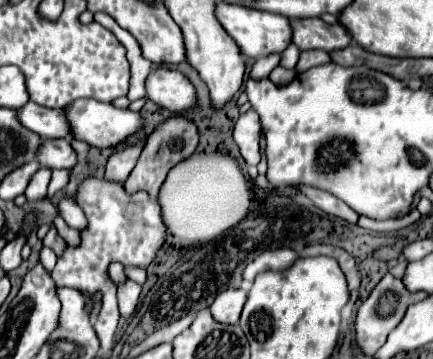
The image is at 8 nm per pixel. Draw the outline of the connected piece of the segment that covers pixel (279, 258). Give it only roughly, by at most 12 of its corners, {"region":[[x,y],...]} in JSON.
{"region":[[290,248],[266,250],[242,272],[252,282],[260,272],[284,270],[298,254]]}

